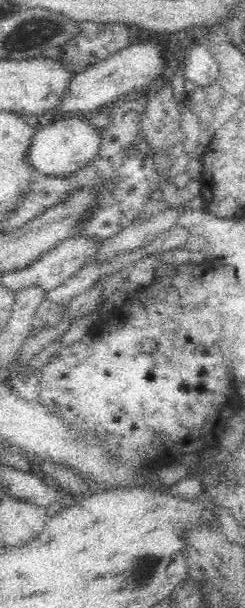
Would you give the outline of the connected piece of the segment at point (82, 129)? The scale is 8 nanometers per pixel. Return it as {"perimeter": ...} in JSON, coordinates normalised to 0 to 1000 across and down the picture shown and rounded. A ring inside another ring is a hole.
{"perimeter":[[[265,189],[155,206],[147,220],[131,225],[110,263],[147,276],[147,283],[171,283],[171,289],[265,291],[318,283],[355,266],[384,263],[412,238],[404,222],[404,194],[367,197],[367,189]]]}

